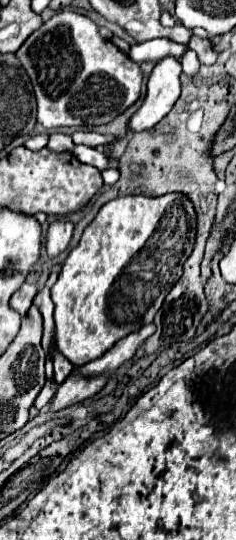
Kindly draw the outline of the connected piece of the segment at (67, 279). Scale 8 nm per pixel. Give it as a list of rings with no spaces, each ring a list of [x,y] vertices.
[[[167,193],[161,197],[129,195],[117,197],[101,207],[91,225],[83,231],[83,237],[75,249],[67,255],[57,283],[51,289],[55,303],[55,345],[73,363],[85,365],[101,357],[125,335],[139,331],[145,323],[151,323],[161,309],[167,293],[181,277],[183,263],[193,251],[197,235],[197,213],[193,203],[183,193]]]

